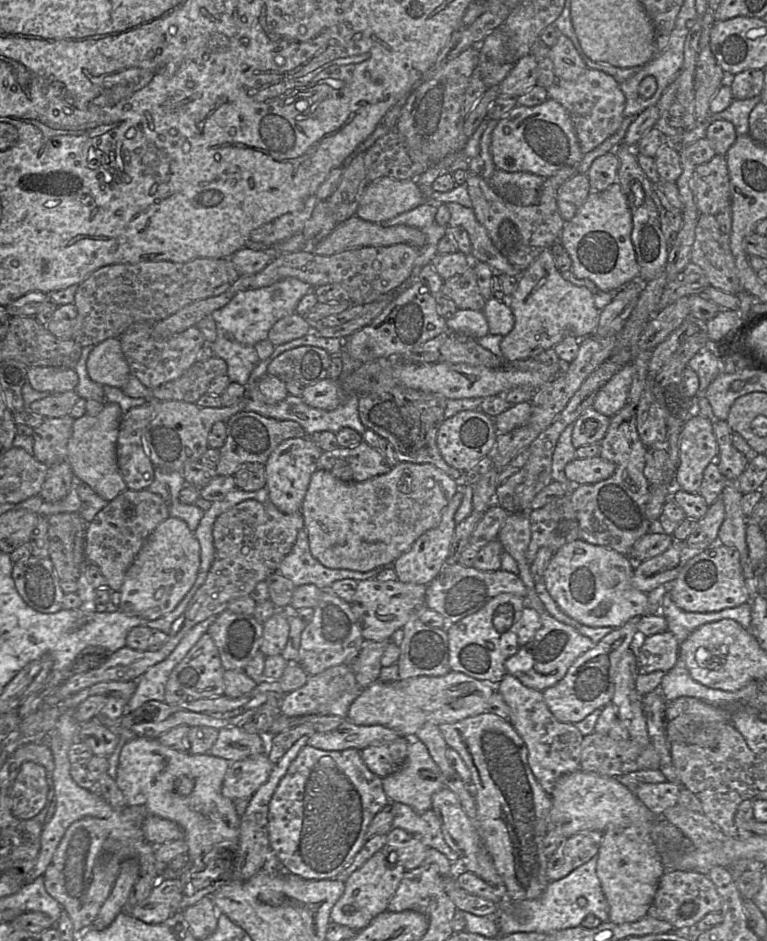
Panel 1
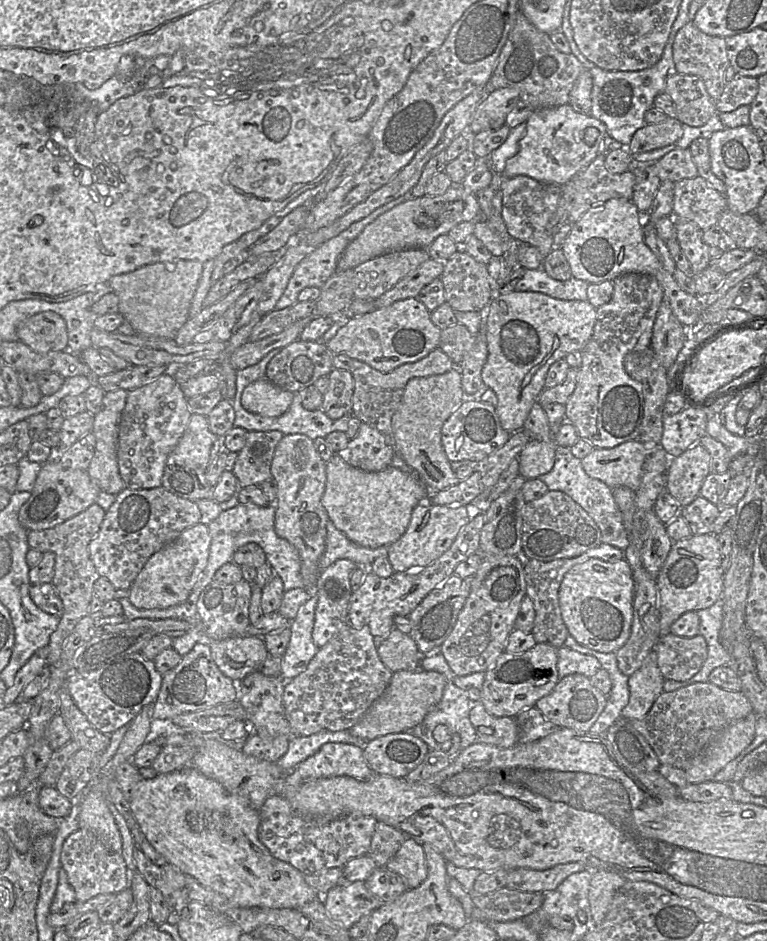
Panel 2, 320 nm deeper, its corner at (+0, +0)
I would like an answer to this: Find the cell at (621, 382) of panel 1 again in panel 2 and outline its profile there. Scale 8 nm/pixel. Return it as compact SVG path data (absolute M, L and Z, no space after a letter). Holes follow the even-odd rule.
M530 439L519 454L519 474L526 480L539 478L554 465L556 443Z

